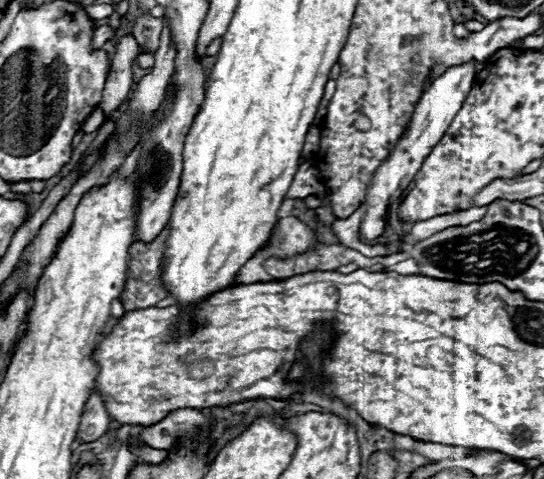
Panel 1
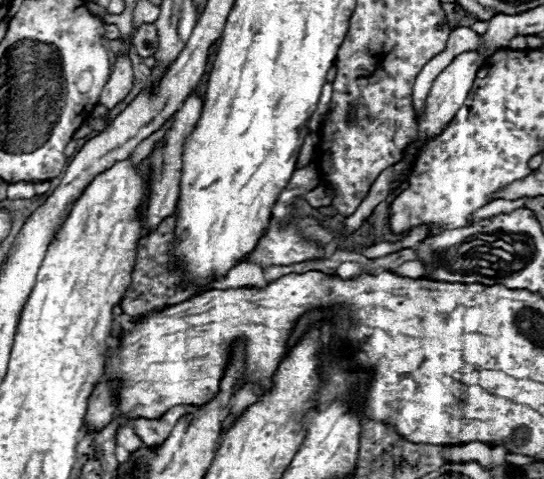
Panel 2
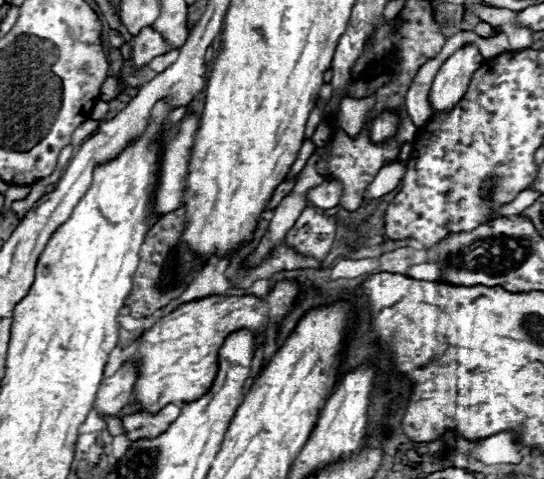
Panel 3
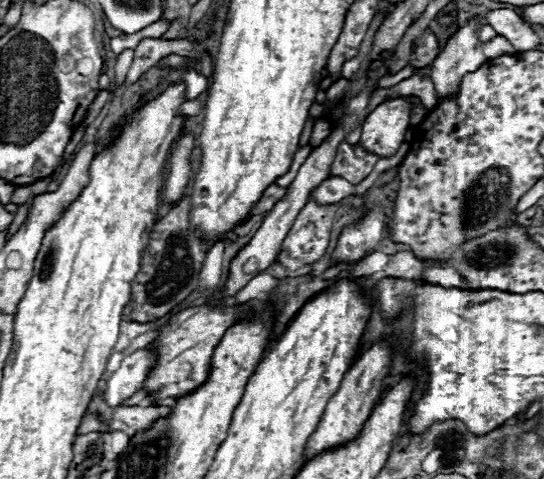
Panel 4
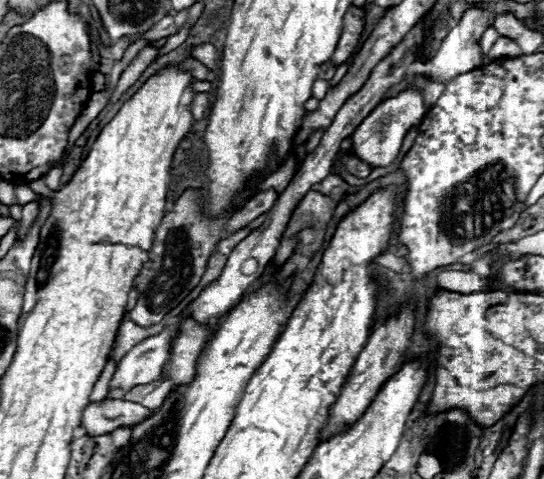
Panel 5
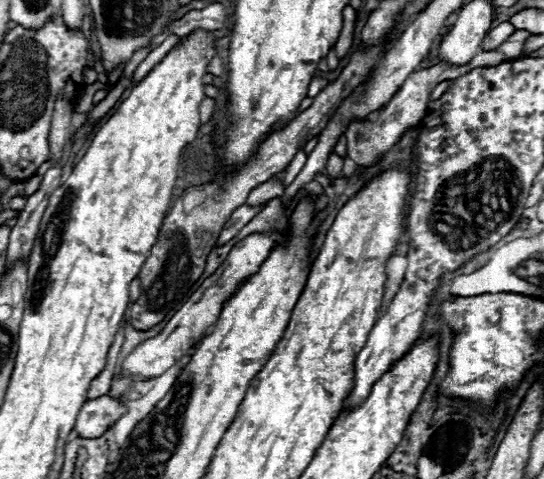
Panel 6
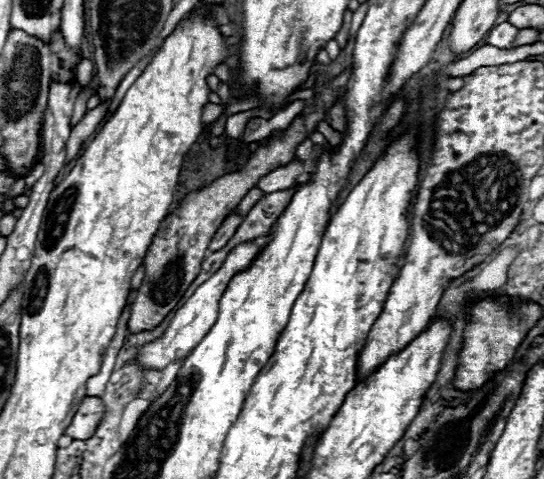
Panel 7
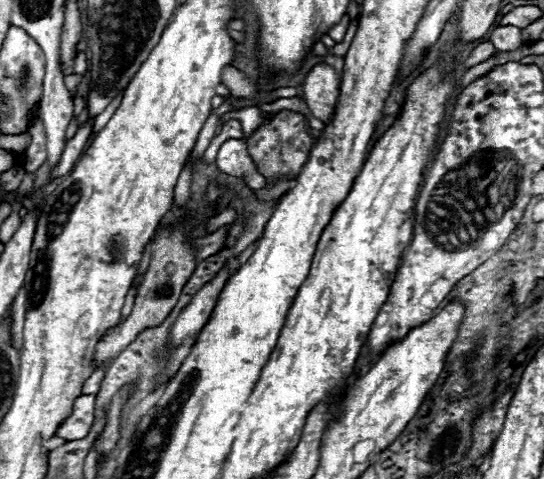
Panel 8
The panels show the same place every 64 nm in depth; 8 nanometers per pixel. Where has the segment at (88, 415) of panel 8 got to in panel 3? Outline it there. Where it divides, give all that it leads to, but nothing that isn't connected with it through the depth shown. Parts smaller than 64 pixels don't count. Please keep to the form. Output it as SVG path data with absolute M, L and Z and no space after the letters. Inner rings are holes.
M168 404L162 408L156 416L150 416L146 412L138 412L132 416L124 416L124 428L128 432L130 440L140 440L140 438L156 438L160 436L180 414L180 404Z

